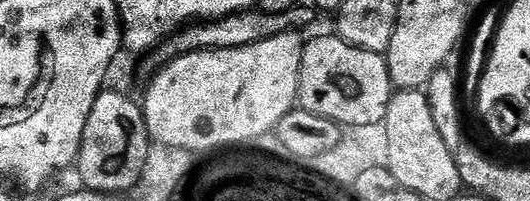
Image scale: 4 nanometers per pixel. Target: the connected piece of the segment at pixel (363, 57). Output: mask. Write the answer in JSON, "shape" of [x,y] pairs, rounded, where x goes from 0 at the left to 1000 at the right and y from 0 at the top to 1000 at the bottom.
{"shape":[[[636,174],[575,209],[560,517],[589,572],[604,572],[647,632],[717,617],[726,607],[738,478],[736,358],[723,269],[664,234]]]}

